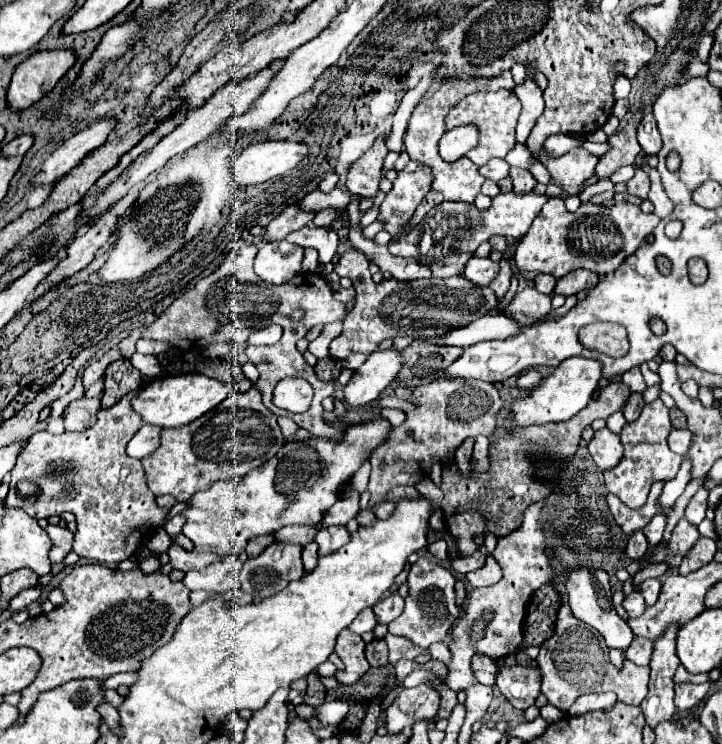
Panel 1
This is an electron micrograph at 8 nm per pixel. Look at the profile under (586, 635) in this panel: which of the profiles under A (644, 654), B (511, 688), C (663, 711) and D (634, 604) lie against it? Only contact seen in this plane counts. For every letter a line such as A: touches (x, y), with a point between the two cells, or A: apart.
A: touches (637, 664)
B: touches (541, 678)
C: touches (647, 686)
D: apart

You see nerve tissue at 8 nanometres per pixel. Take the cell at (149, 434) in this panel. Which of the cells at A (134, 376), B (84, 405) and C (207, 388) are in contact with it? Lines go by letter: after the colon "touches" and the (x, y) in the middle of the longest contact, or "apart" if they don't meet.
A: apart
B: apart
C: touches (153, 424)

